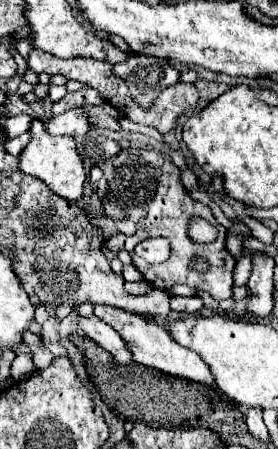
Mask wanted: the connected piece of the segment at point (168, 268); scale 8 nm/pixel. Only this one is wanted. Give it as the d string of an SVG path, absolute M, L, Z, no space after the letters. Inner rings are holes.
M123 148L117 156L105 160L101 166L91 170L89 184L91 184L91 190L95 190L95 194L99 196L107 218L123 220L123 216L127 216L127 220L135 222L135 226L137 226L137 232L131 236L125 236L125 234L111 236L111 240L107 240L107 248L113 252L127 250L133 254L133 248L147 238L155 238L155 236L169 238L171 256L167 262L149 264L149 262L141 260L139 256L133 256L133 264L137 266L137 270L143 274L143 278L153 288L171 290L175 284L187 284L191 288L209 292L215 300L231 298L233 296L235 260L225 248L227 228L217 222L217 218L213 216L213 212L207 204L201 204L199 200L193 200L189 196L179 174L181 174L181 170L171 162L171 158L167 154L163 154L159 150L139 150L139 148ZM191 218L203 218L209 224L213 224L219 230L217 240L211 244L193 242L187 234ZM195 256L207 258L211 262L209 272L199 274L199 272L189 270L189 262Z

